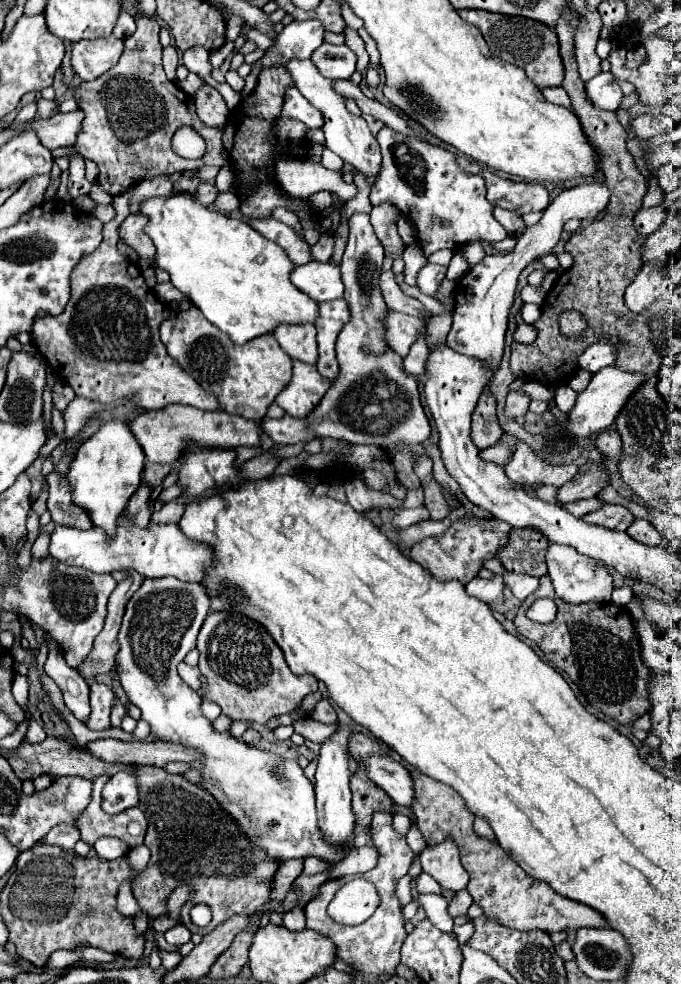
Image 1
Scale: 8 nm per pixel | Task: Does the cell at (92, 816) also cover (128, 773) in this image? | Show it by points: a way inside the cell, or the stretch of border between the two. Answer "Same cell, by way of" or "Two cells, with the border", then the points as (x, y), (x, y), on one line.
Two cells, with the border (108, 813), (104, 812), (104, 809), (102, 808), (101, 799), (102, 790), (111, 777)

